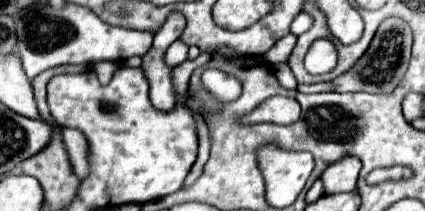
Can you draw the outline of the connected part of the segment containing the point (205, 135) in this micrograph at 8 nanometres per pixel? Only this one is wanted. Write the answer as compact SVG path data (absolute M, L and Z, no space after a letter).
M195 114L195 118L197 118L197 124L199 124L199 156L197 156L197 160L195 160L189 176L185 178L185 186L191 186L201 176L203 166L205 166L205 162L209 158L209 150L211 150L211 134L209 134L209 128L203 122L203 118L199 118L197 114Z

